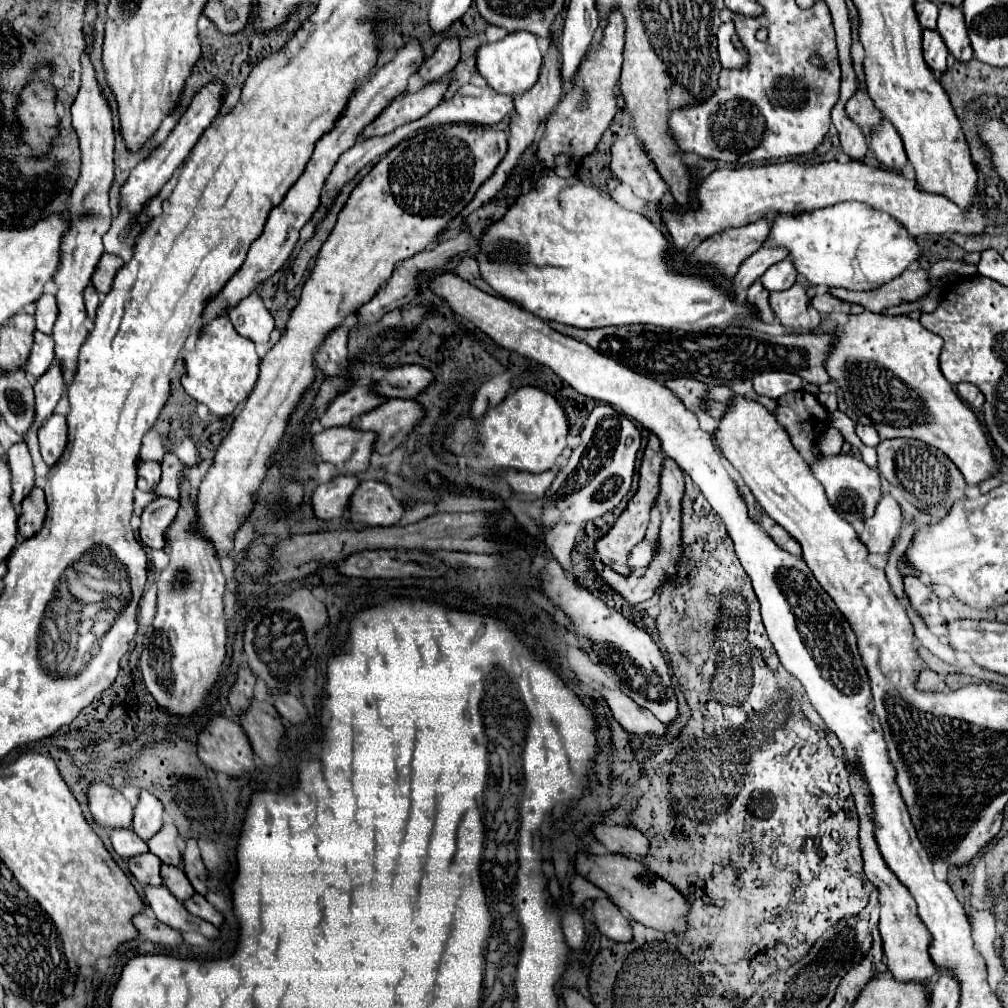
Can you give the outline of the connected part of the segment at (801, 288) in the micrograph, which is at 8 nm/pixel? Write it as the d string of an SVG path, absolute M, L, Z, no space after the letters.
M802 281L794 283L786 291L770 293L770 307L786 331L814 331L820 323L820 313L810 305L806 297L806 285L808 281Z

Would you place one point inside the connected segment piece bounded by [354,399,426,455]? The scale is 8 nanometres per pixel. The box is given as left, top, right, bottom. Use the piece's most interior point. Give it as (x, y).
(394, 420)

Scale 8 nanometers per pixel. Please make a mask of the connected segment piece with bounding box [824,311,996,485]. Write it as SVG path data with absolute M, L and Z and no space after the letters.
M862 311L860 315L850 315L848 323L836 327L836 351L828 355L824 367L828 367L830 379L836 383L838 393L844 397L848 409L858 417L858 423L876 427L880 439L912 437L940 449L960 469L966 483L978 485L996 473L996 463L980 421L964 405L964 401L960 401L952 385L940 373L940 349L942 339L908 315L880 315Z

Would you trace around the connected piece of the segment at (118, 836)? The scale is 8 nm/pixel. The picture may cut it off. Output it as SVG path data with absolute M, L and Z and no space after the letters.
M112 829L110 841L114 851L126 861L132 859L132 855L144 855L144 851L148 851L148 845L132 829Z

